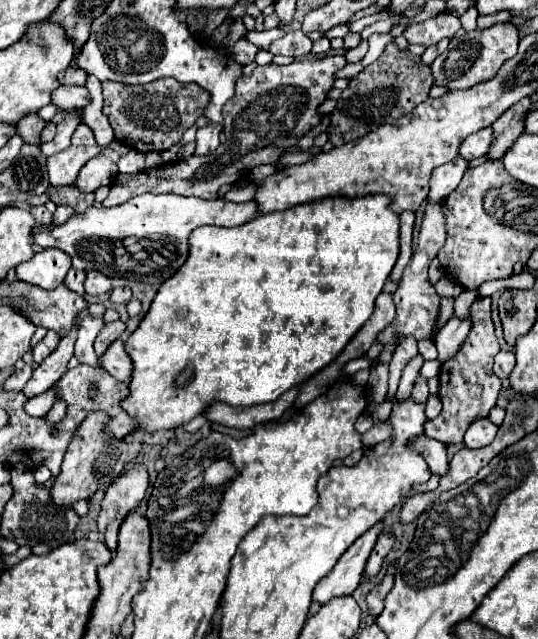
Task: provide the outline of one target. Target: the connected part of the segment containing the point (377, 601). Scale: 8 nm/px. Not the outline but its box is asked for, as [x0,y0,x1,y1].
[366,563,396,617]

